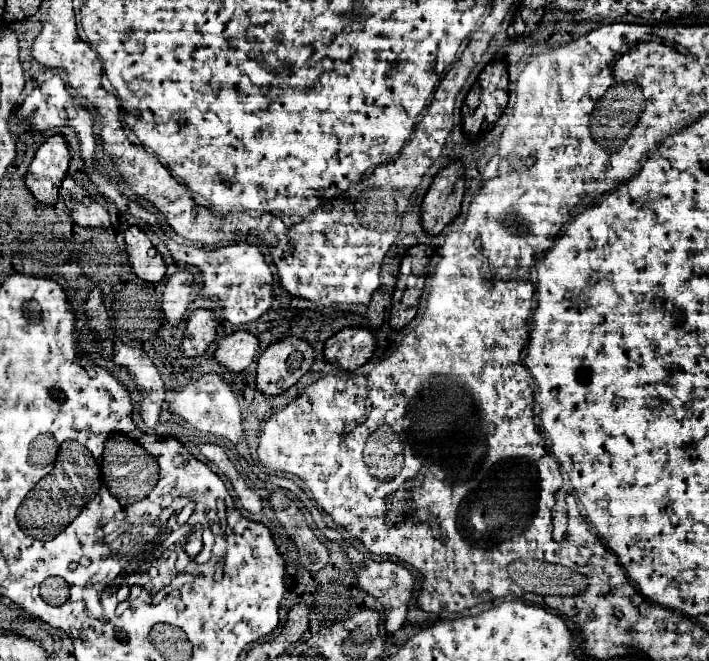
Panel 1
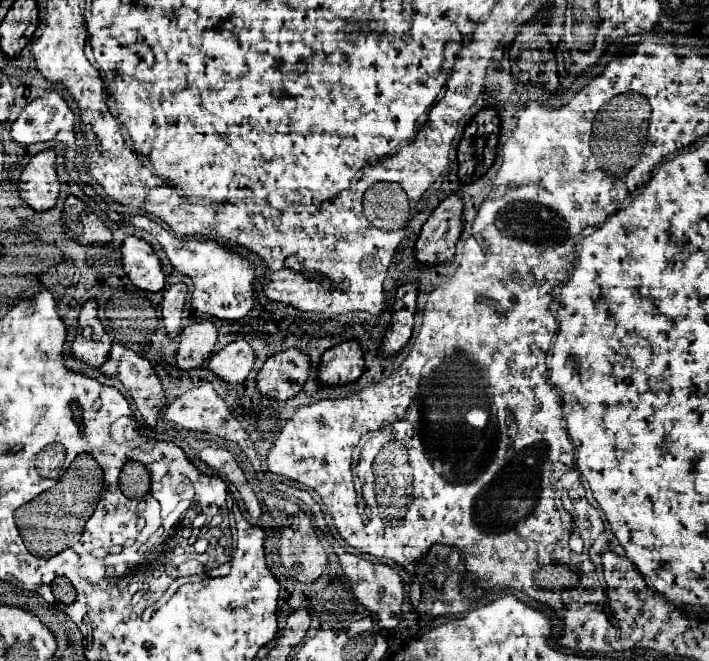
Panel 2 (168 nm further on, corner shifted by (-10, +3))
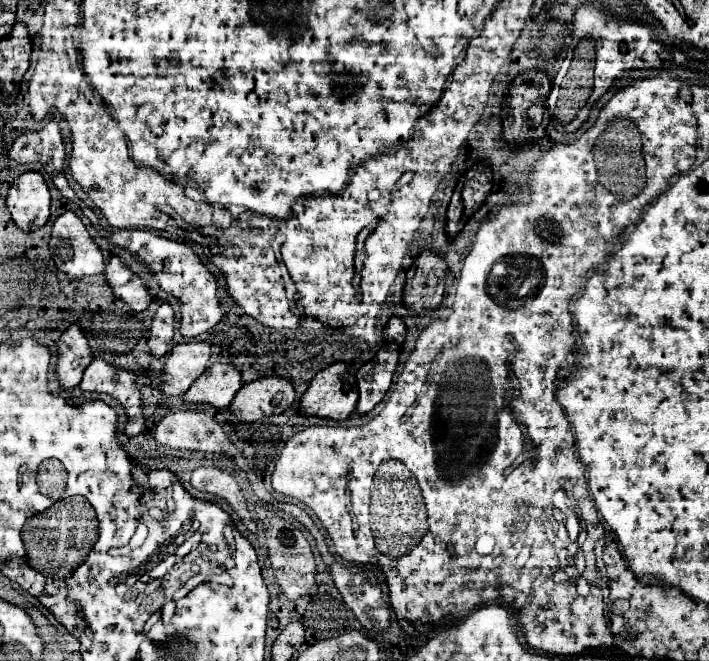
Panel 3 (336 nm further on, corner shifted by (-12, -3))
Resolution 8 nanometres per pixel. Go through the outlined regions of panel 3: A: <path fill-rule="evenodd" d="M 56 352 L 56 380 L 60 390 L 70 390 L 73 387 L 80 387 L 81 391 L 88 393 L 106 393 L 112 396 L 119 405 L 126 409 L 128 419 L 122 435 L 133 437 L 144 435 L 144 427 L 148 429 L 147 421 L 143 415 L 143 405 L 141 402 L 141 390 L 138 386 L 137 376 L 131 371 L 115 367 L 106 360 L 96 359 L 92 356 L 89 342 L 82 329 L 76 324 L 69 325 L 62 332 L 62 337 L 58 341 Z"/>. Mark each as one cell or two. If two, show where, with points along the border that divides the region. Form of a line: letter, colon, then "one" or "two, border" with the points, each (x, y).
A: two, border (95, 358), (83, 371), (77, 386)

